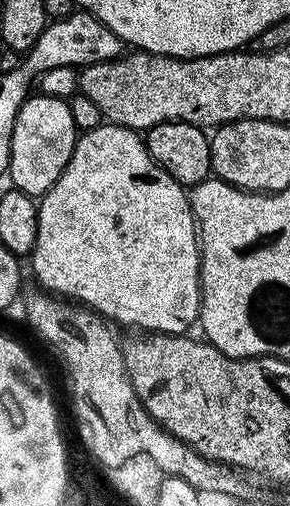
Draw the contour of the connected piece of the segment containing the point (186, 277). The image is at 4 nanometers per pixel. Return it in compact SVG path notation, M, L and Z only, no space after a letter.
M108 121L102 122L101 126L86 130L84 134L78 138L77 144L73 146L73 152L69 158L69 164L63 169L63 173L55 181L55 185L50 191L45 192L40 196L39 206L37 209L37 244L33 246L31 252L31 260L33 259L33 271L37 274L37 279L44 290L58 296L64 297L70 301L76 301L78 304L84 305L97 312L98 315L104 317L106 320L112 321L114 324L122 323L125 327L137 327L133 329L140 329L145 333L160 333L163 335L183 335L190 329L189 323L196 324L201 314L201 245L199 242L199 232L197 230L197 219L193 215L193 207L189 203L189 197L186 188L181 184L175 182L162 167L157 164L151 157L151 153L145 147L144 138L138 132L132 131L130 127L120 127L118 123L111 123Z

